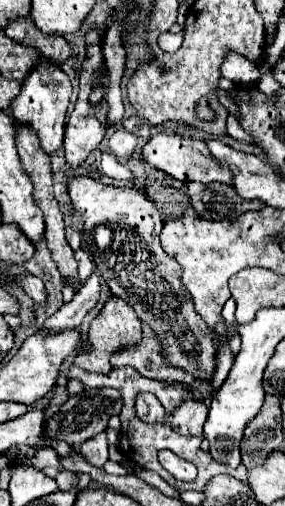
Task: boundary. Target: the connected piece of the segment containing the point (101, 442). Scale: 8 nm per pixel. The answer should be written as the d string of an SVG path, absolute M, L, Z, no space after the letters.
M101 433L101 435L81 443L77 447L77 451L87 463L91 463L95 467L103 467L105 461L107 461L107 435Z

